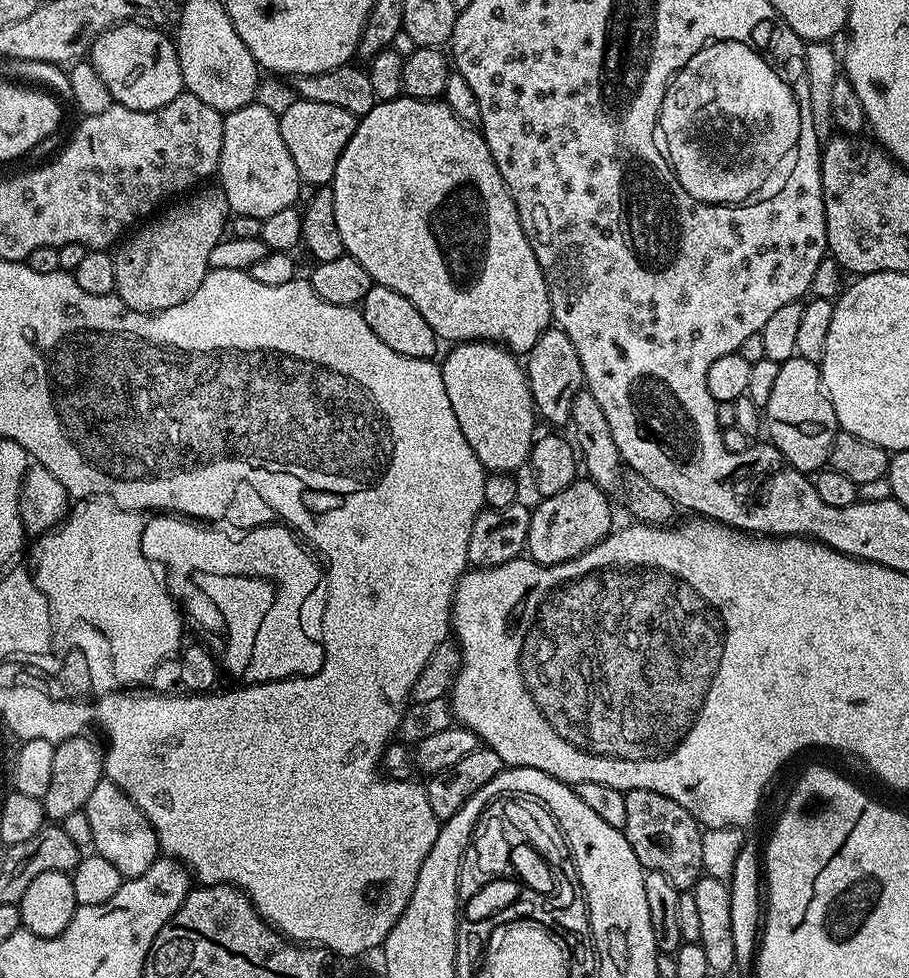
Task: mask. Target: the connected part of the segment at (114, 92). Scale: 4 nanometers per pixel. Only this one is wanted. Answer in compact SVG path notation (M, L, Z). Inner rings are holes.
M129 22L107 30L92 43L90 63L98 70L113 101L130 110L158 110L185 91L173 37L156 26Z

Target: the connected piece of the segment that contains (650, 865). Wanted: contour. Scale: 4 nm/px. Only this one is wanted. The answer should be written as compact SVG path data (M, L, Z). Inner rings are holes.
M629 788L624 792L626 798L626 826L624 837L630 842L630 850L638 858L645 870L666 874L675 888L691 890L700 879L702 866L701 825L674 798L658 794L654 790Z

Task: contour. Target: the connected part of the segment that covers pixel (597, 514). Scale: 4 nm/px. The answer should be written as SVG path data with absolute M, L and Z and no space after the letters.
M578 478L566 486L562 494L543 497L539 501L541 504L531 509L527 555L540 564L561 564L590 550L613 531L612 508L608 500L609 493L603 492L587 478Z

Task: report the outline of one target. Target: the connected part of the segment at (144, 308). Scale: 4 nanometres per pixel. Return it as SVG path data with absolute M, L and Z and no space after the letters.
M219 186L208 187L185 195L181 204L173 203L173 208L165 216L157 215L140 226L145 228L137 227L115 249L115 295L130 310L149 314L170 310L170 306L186 302L186 298L202 286L210 271L210 250L214 250L219 240L225 239L230 224L226 194Z

